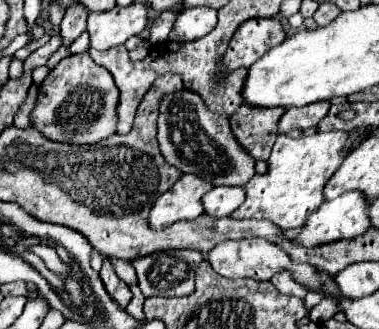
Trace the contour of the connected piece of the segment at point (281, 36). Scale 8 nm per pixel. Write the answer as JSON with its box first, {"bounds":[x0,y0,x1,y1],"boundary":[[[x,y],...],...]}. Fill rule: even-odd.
{"bounds":[221,18,285,70],"boundary":[[[251,18],[243,22],[233,34],[225,54],[221,56],[221,68],[237,70],[249,68],[265,52],[285,40],[285,32],[277,18]]]}

